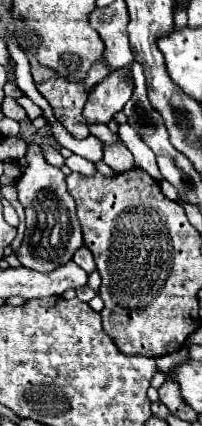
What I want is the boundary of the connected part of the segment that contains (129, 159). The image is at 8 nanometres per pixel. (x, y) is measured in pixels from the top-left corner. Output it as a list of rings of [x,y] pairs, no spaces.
[[[117,143],[117,145],[103,145],[103,149],[105,149],[103,161],[105,161],[115,173],[131,171],[131,169],[135,167],[133,155],[131,155],[131,151],[129,151],[123,143]]]

